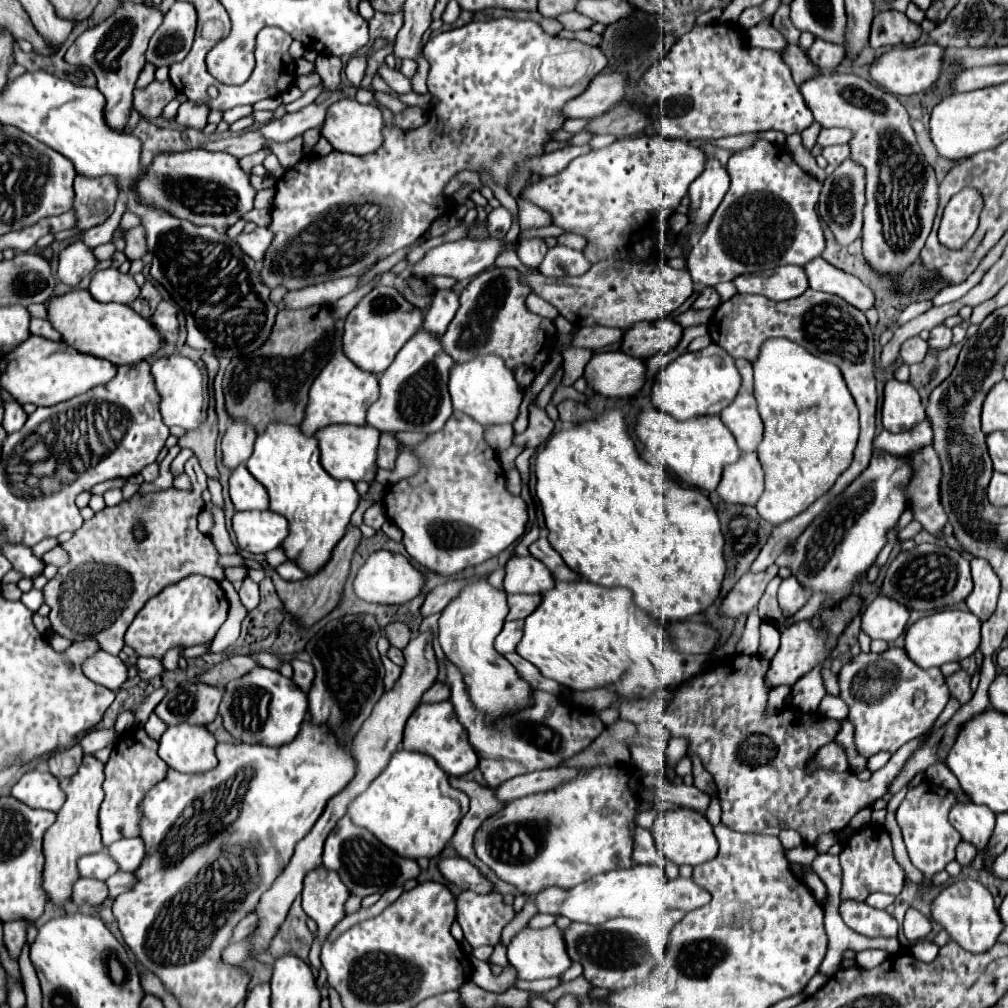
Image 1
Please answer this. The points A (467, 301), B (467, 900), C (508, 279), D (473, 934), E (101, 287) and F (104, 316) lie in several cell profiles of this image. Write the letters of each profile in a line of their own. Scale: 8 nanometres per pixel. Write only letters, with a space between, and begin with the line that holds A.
A C
B D
E
F

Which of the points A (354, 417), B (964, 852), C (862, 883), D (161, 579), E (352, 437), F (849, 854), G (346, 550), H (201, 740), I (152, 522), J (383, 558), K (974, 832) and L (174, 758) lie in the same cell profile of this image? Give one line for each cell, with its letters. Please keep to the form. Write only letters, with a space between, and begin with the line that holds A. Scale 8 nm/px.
A
B
C F
D I
E
G
H L
J
K

